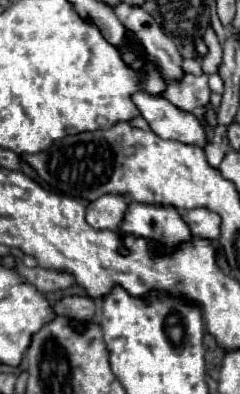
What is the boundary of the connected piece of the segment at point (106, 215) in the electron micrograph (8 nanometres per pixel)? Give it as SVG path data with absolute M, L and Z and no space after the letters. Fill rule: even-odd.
M106 194L90 202L86 208L86 222L98 230L116 230L124 220L128 202L120 194Z

